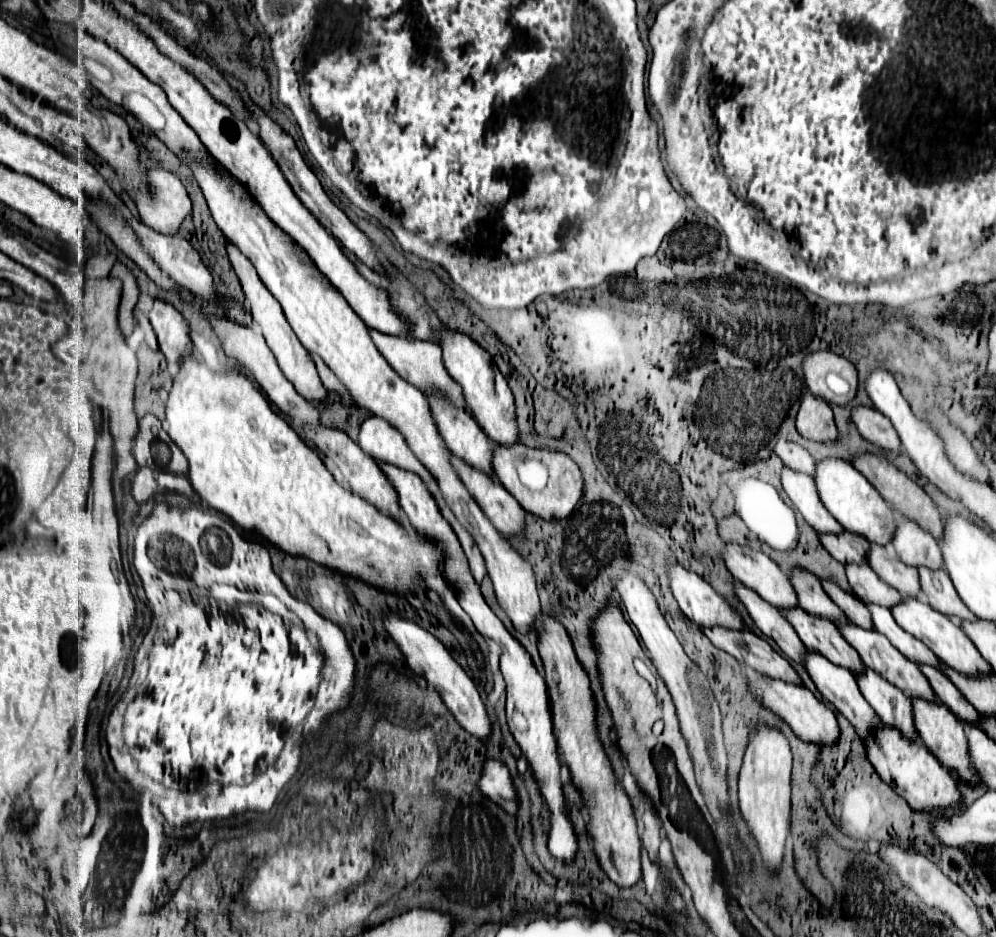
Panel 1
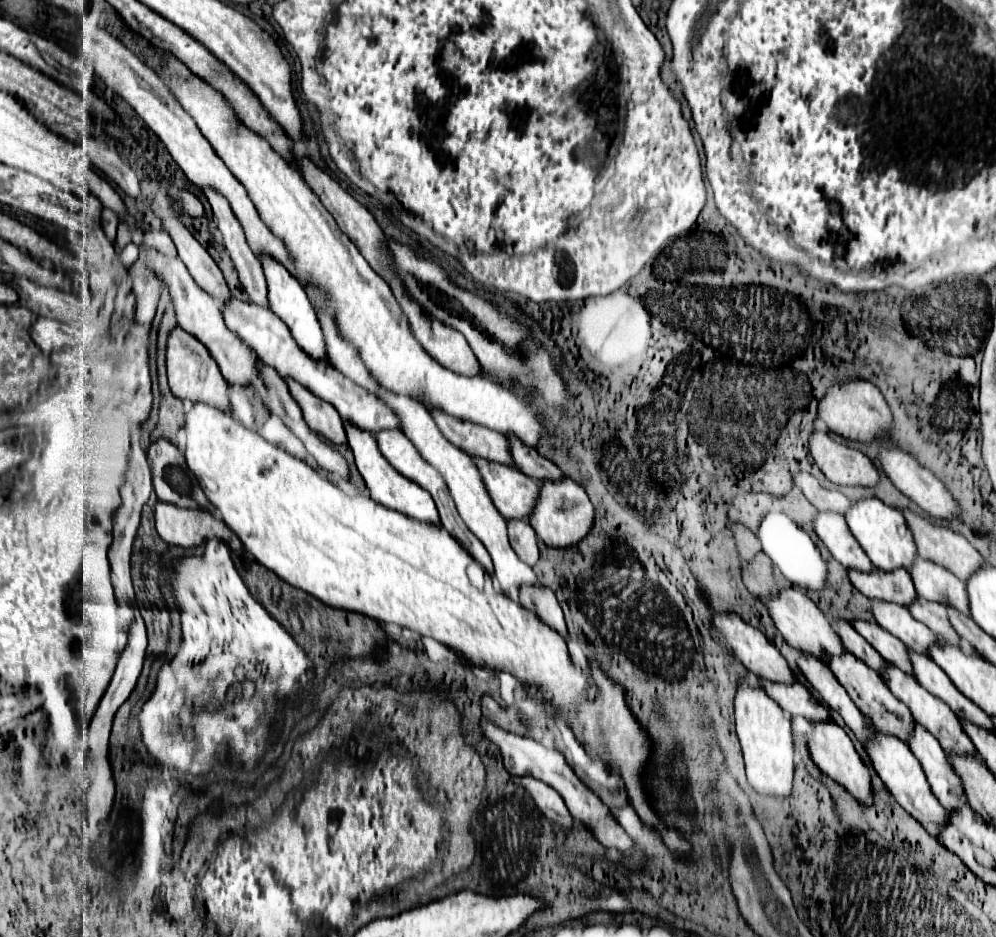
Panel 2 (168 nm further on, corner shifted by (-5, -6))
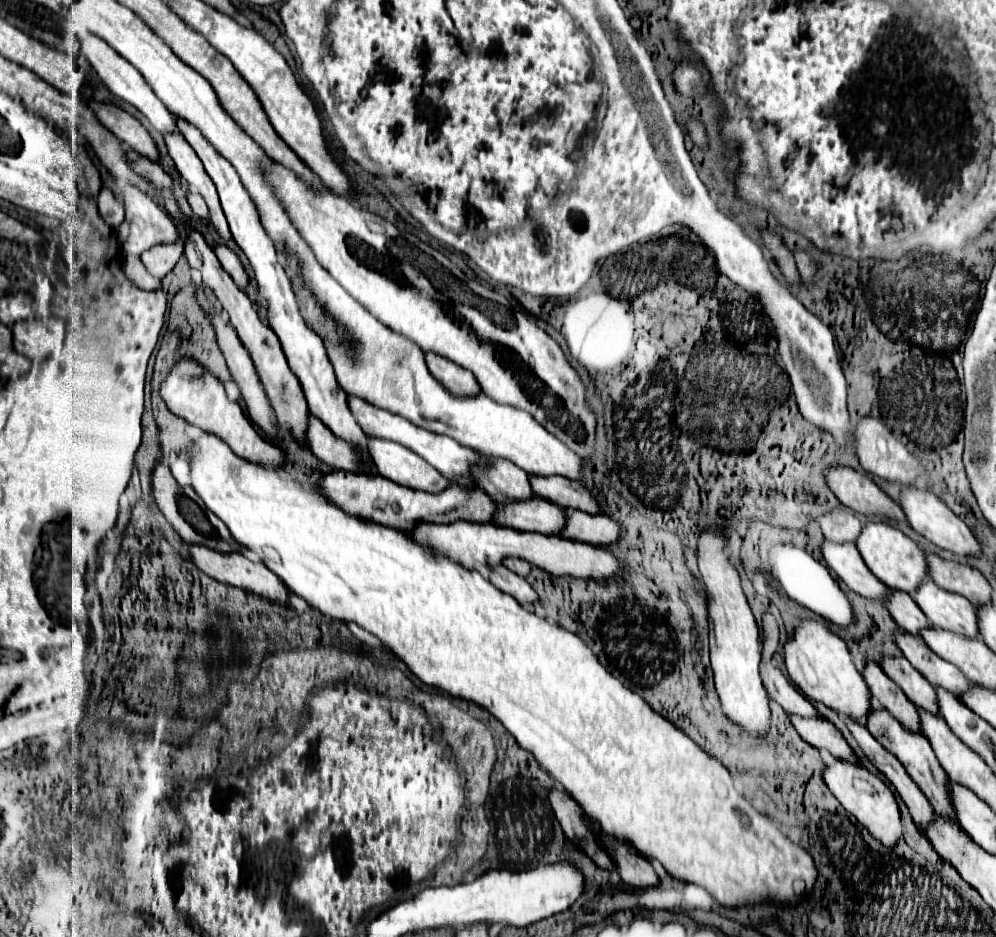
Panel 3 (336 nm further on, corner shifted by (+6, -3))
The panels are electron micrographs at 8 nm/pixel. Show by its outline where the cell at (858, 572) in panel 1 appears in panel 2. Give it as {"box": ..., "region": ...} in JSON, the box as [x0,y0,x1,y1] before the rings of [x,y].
{"box":[872,599,934,655],"region":[[[872,599],[872,611],[880,627],[900,639],[912,651],[926,655],[926,647],[930,647],[930,639],[934,639],[934,633],[926,625],[916,621],[906,607]]]}

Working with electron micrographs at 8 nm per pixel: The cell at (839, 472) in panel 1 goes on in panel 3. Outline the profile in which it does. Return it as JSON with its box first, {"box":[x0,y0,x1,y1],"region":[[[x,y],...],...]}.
{"box":[857,520,927,594],"region":[[[883,520],[867,522],[861,530],[861,534],[857,536],[857,548],[859,548],[861,558],[865,560],[867,568],[889,588],[899,588],[899,590],[905,590],[911,594],[919,586],[919,582],[923,582],[927,578],[923,550],[901,530],[893,528],[889,522],[883,522]]]}

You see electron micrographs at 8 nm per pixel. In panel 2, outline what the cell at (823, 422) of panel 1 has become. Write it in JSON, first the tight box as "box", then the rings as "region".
{"box":[810,427,880,489],"region":[[[824,427],[814,431],[810,439],[810,453],[826,479],[836,485],[858,485],[872,489],[880,483],[878,469],[872,461],[862,451],[830,439],[828,429]]]}

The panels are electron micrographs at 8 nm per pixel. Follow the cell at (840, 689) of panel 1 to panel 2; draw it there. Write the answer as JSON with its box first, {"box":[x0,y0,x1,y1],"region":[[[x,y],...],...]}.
{"box":[866,727,948,837],"region":[[[872,727],[872,731],[874,731],[874,737],[872,737],[872,741],[868,743],[868,747],[866,747],[866,751],[868,751],[868,755],[870,755],[870,759],[872,759],[872,765],[874,765],[874,769],[878,771],[878,775],[882,777],[882,781],[884,781],[884,785],[888,787],[888,791],[894,795],[894,799],[916,819],[916,821],[920,821],[922,823],[922,827],[932,835],[932,837],[938,837],[940,835],[940,831],[942,831],[942,827],[948,823],[948,811],[940,805],[940,801],[934,797],[934,793],[932,793],[932,789],[930,789],[930,785],[928,785],[928,781],[926,781],[926,775],[924,775],[924,771],[922,771],[922,765],[920,765],[920,761],[914,757],[914,753],[910,751],[910,747],[906,745],[906,743],[902,743],[900,739],[896,739],[896,737],[886,737],[886,735],[880,735],[880,731],[876,731],[874,727]]]}

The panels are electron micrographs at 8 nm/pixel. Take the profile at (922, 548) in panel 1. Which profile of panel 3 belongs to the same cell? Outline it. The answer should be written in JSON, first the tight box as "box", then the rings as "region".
{"box":[913,580,979,636],"region":[[[925,580],[913,592],[913,600],[931,624],[963,636],[979,636],[975,628],[975,610],[965,596],[943,590],[933,580]]]}

